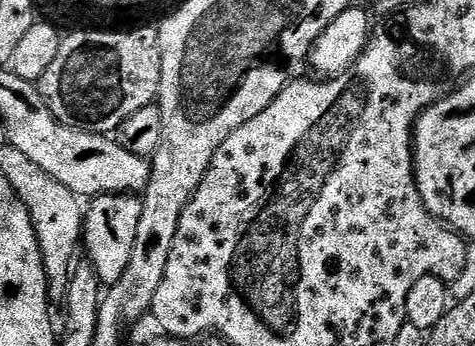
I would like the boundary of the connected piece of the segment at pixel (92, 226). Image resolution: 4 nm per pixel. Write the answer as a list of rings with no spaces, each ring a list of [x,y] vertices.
[[[107,193],[95,198],[87,206],[84,217],[83,248],[87,260],[92,262],[101,286],[109,287],[122,279],[130,263],[131,251],[137,238],[138,221],[142,216],[143,203],[139,196],[130,193]]]

